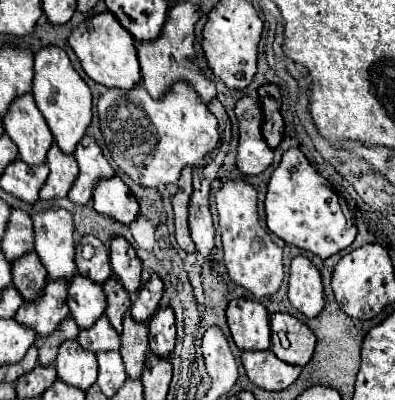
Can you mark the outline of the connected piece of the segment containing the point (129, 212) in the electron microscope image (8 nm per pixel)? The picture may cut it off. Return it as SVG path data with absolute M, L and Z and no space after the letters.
M119 177L103 179L93 191L95 211L117 219L117 223L131 225L139 217L139 205L127 185Z

